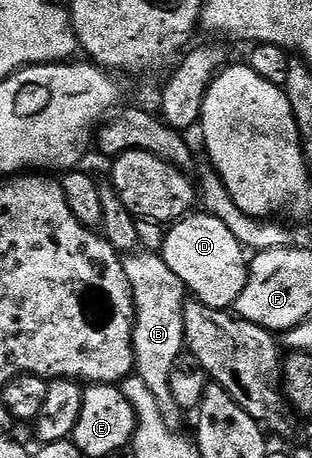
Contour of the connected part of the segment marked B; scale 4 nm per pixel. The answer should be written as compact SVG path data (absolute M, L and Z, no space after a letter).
M141 249L126 254L123 262L133 294L133 369L143 379L143 385L151 389L151 397L155 397L164 420L175 427L183 418L183 412L181 407L175 405L175 397L171 397L171 365L175 365L175 357L186 350L187 292L160 254Z

